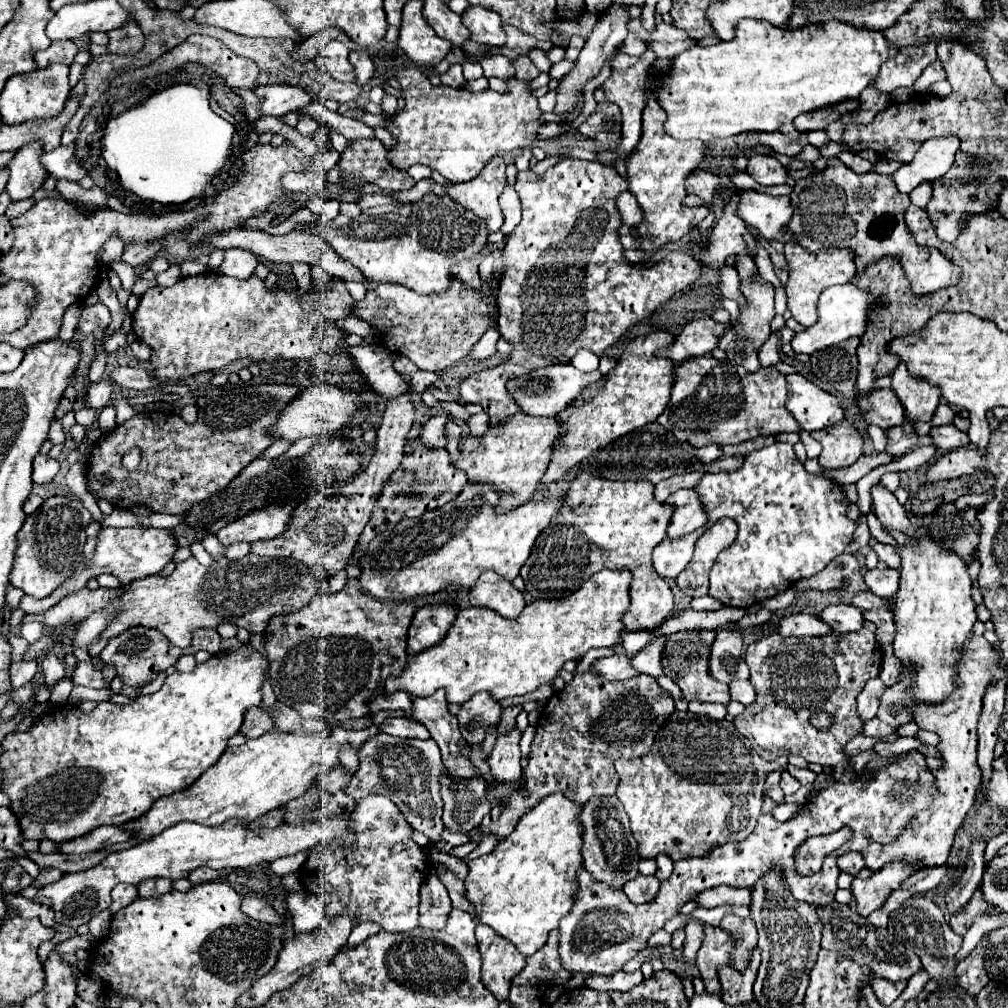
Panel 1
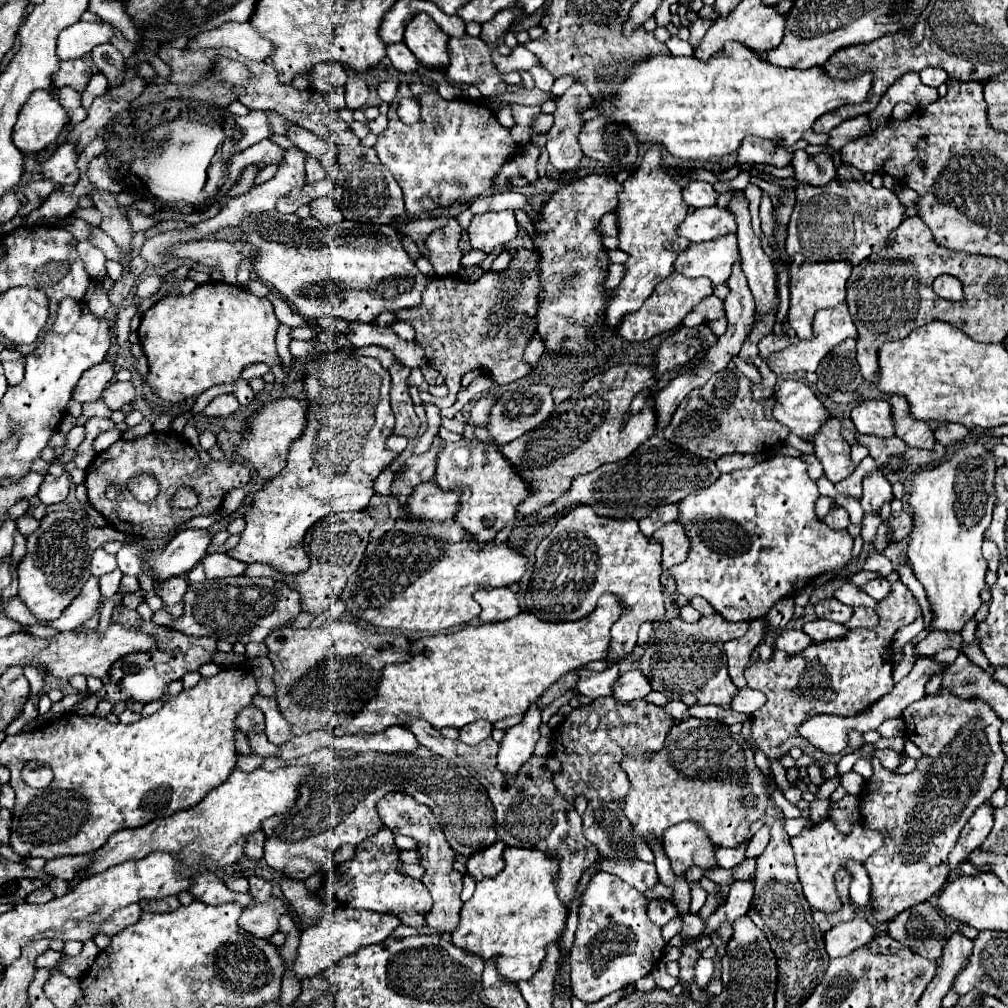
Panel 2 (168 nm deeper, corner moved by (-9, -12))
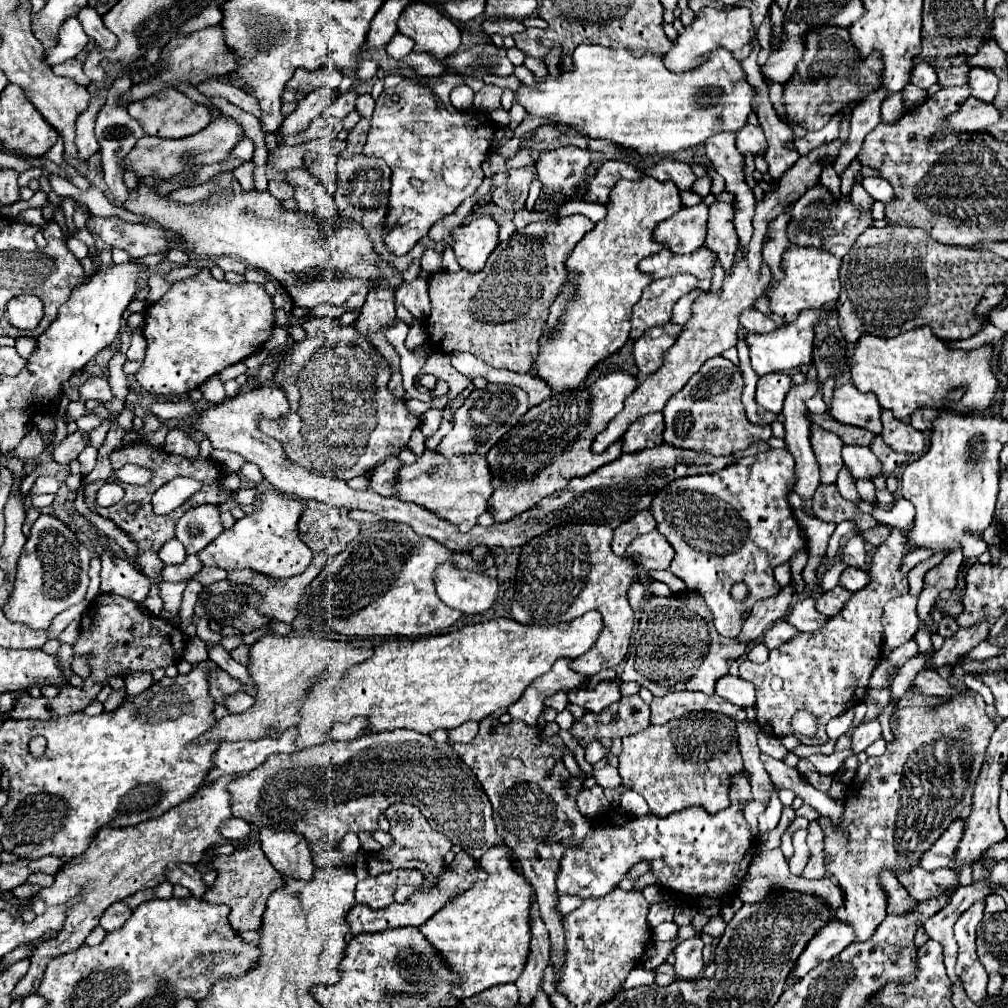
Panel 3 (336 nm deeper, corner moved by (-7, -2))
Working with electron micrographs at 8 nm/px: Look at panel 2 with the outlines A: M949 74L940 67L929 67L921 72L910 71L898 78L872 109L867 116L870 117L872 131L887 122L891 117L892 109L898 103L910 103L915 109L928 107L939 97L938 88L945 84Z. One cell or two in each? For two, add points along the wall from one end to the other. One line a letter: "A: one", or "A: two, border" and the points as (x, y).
A: two, border (919, 72), (920, 79), (924, 83), (937, 88)

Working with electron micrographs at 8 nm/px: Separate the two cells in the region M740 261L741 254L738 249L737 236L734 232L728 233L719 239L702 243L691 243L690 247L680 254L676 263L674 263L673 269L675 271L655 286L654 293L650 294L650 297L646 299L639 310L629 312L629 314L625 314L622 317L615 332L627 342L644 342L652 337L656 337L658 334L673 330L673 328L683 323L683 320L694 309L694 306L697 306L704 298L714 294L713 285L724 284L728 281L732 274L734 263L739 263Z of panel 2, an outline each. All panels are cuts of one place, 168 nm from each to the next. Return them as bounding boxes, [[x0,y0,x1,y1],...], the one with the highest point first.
[[673,232,741,285],[615,271,714,342]]

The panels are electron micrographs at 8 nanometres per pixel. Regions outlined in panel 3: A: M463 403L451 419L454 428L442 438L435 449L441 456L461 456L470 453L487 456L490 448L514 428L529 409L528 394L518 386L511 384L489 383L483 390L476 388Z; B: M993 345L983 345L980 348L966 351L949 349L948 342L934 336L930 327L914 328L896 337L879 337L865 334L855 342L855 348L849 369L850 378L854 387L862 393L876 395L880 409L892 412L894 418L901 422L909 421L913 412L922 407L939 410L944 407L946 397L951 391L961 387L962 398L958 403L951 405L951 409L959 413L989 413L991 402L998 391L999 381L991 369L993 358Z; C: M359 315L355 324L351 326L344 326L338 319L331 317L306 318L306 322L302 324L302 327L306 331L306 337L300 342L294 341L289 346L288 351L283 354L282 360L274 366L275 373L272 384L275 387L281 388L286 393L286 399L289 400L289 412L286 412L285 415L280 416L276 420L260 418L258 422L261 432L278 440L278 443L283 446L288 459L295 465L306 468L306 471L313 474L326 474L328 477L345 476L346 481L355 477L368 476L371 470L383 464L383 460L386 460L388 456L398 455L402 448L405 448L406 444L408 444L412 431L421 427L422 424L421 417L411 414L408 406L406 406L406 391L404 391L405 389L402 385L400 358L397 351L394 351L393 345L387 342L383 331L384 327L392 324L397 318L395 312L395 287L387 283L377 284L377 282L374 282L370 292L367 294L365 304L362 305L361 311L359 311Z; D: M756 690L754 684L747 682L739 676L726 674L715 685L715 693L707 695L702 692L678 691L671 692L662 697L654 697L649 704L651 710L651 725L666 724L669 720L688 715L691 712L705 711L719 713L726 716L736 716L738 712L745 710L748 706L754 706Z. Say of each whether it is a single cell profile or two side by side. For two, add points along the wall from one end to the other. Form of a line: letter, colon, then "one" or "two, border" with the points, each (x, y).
A: one
B: one
C: two, border (354, 324), (369, 343), (389, 363), (392, 374), (387, 386), (399, 398), (405, 399)
D: two, border (714, 693), (731, 703), (745, 708)

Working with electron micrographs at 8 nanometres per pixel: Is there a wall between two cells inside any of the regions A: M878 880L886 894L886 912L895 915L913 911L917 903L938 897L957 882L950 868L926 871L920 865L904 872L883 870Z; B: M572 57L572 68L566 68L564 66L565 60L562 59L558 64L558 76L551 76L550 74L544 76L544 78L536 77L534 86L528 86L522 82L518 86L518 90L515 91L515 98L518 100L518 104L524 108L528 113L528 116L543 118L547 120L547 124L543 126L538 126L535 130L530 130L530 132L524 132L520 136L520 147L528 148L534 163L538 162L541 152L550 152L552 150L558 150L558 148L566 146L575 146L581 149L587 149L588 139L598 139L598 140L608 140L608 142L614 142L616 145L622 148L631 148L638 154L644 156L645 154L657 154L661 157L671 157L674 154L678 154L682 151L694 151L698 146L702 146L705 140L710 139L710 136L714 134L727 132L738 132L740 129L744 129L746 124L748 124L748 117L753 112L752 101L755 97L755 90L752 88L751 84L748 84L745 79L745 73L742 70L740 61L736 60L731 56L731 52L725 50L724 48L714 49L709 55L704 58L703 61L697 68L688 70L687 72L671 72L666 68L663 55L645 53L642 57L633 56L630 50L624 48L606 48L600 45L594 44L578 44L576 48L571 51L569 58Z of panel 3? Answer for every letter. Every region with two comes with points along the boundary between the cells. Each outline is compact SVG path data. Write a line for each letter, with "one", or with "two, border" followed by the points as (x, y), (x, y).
A: two, border (895, 873), (894, 875), (899, 884), (917, 902)
B: two, border (548, 123), (550, 122), (561, 132), (573, 128), (587, 139)

